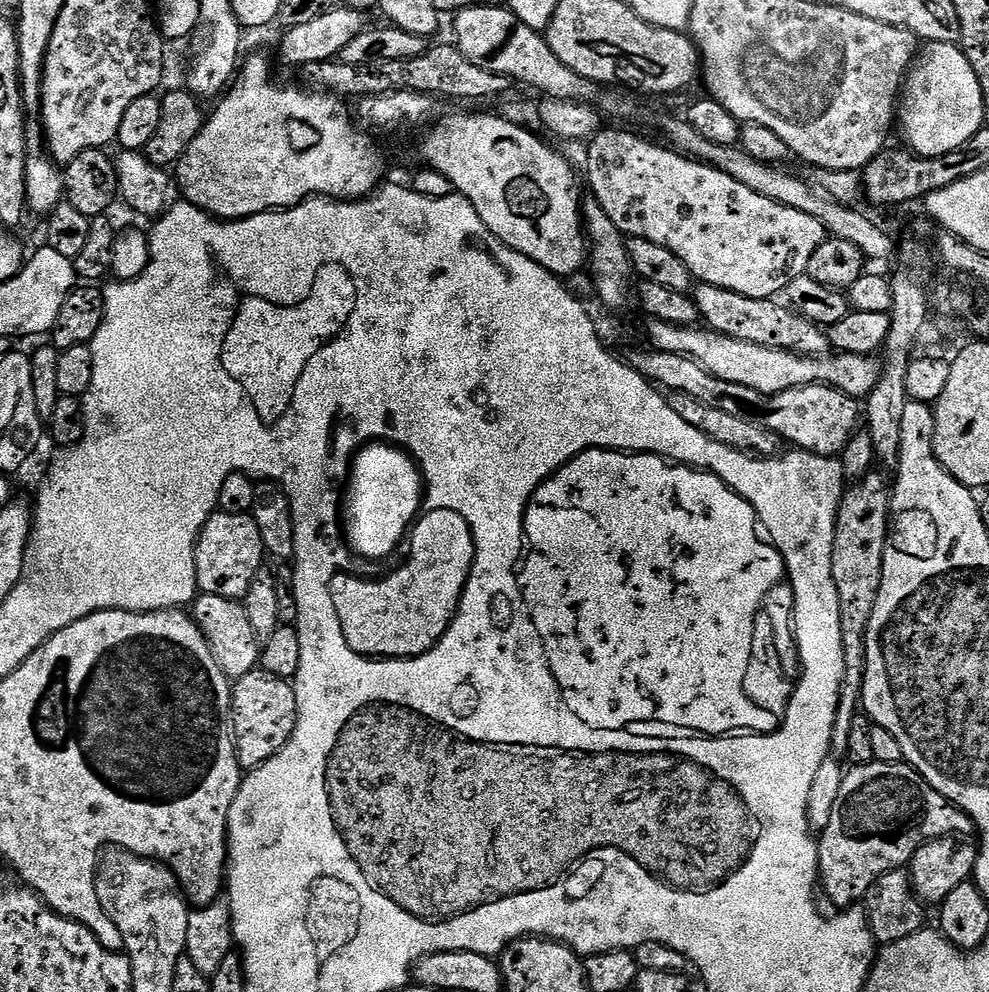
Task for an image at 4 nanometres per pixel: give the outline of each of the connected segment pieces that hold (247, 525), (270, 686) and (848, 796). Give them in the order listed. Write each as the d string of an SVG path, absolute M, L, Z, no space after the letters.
M213 512L196 543L197 589L203 594L218 594L218 598L243 601L250 590L250 582L254 582L258 570L265 564L262 534L258 534L252 515Z
M259 666L250 674L238 678L232 684L232 725L236 735L236 757L240 759L241 769L251 770L262 766L262 762L274 758L274 754L278 754L278 750L282 750L282 746L286 746L290 742L297 718L296 690L289 681L274 678L274 674L265 672Z
M873 762L849 767L844 774L842 790L838 793L838 802L834 802L834 814L830 822L818 836L820 845L819 891L833 904L833 909L847 910L859 905L865 894L882 878L882 874L899 872L912 863L914 854L926 842L943 836L968 834L973 831L972 819L953 804L922 774L915 772L907 762L885 764Z

